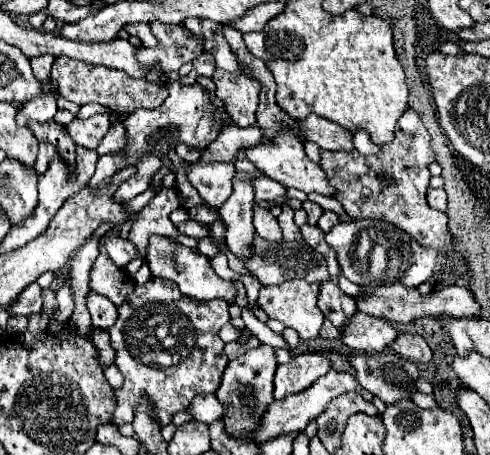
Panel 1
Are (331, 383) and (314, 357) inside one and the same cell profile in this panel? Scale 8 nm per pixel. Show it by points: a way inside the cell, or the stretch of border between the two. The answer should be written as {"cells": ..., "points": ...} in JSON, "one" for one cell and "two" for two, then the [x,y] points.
{"cells":"two","points":[[275,400],[285,399],[289,395],[296,395],[297,393],[307,391],[312,384],[316,383],[316,380],[319,380],[333,369]]}

